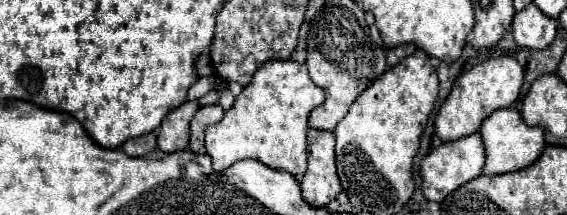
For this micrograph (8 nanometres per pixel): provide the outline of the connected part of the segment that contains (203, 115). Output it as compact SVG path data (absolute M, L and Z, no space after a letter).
M207 105L207 107L201 107L193 121L191 121L191 151L193 153L199 153L203 155L205 153L205 129L217 121L223 119L223 109L219 105Z

